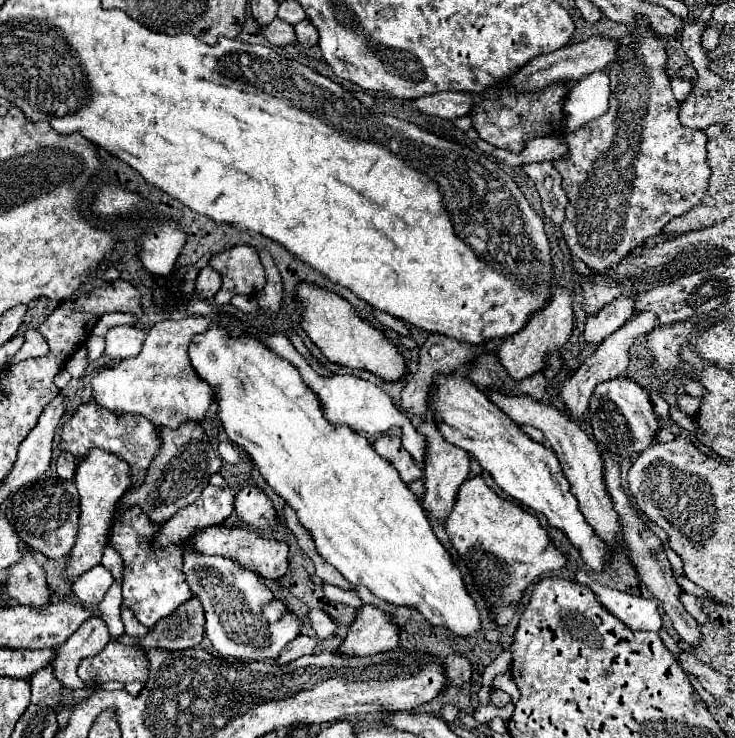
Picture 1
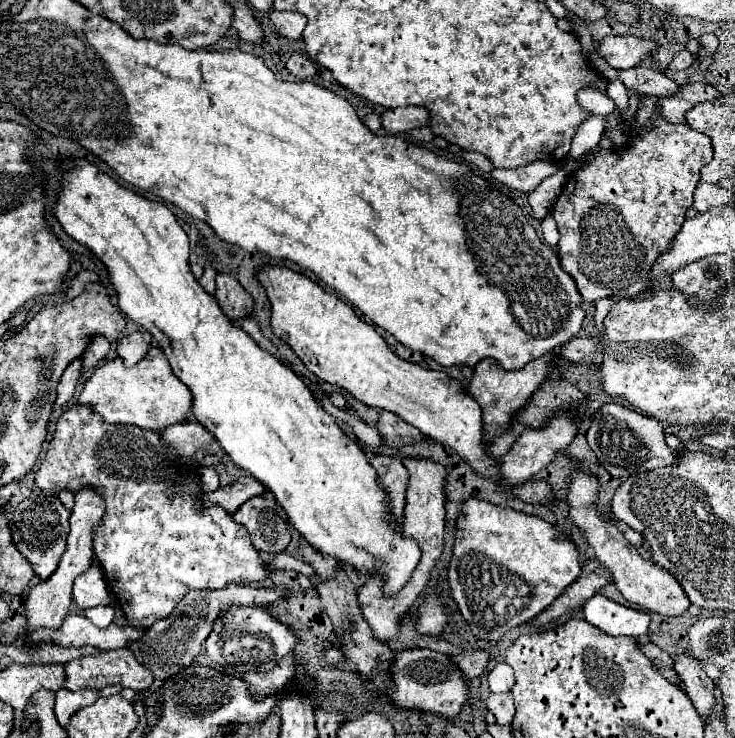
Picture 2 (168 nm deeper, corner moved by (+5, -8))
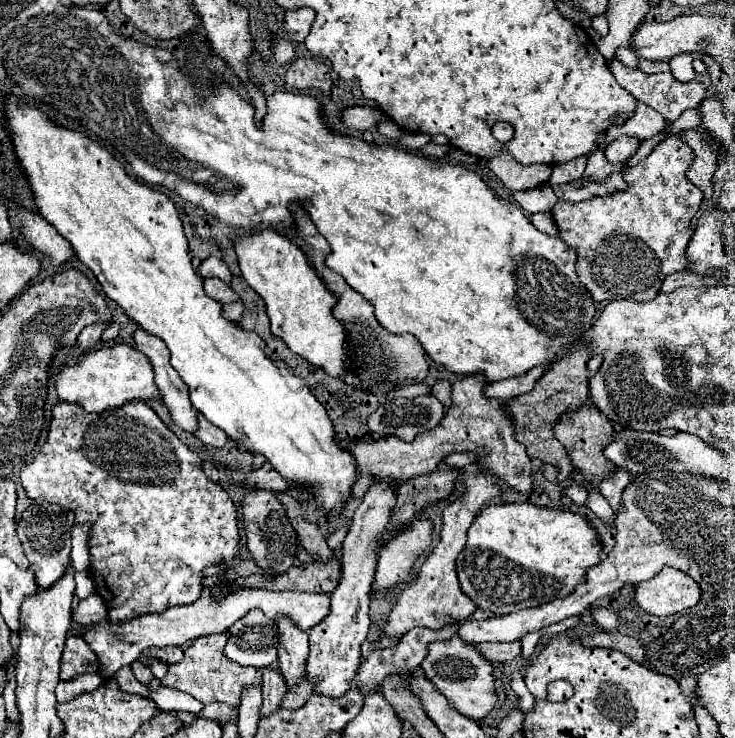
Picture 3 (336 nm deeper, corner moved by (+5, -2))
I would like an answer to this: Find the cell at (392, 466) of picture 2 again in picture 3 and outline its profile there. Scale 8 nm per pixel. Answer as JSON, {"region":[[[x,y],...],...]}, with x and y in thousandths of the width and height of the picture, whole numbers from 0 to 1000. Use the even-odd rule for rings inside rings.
{"region":[[[516,652],[502,660],[497,668],[491,684],[486,687],[475,722],[467,733],[467,752],[464,752],[464,768],[467,779],[459,793],[459,798],[450,804],[450,831],[423,852],[420,860],[420,893],[415,898],[415,920],[426,925],[426,939],[442,942],[442,944],[464,944],[469,934],[478,931],[480,915],[486,915],[486,907],[491,901],[491,871],[499,863],[502,855],[502,806],[505,806],[505,790],[510,782],[513,768],[513,744],[516,730],[527,720],[529,711],[529,695],[535,692],[537,682],[537,652]]]}

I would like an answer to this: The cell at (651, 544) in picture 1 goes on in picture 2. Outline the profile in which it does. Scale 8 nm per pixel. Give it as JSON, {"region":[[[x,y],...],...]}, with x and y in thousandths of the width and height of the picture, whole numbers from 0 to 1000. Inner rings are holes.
{"region":[[[935,882],[921,885],[918,890],[918,907],[932,928],[932,936],[937,947],[943,950],[946,961],[956,974],[962,974],[962,966],[973,958],[973,925],[962,917],[954,898],[937,888]]]}

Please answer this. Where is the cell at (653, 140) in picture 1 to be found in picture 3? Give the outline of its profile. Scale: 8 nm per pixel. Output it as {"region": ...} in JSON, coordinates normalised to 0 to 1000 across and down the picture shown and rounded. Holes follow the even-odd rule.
{"region":[[[916,183],[916,196],[894,196],[880,215],[848,234],[848,243],[856,248],[853,259],[826,267],[807,267],[790,275],[758,272],[750,283],[761,321],[774,335],[785,337],[785,370],[812,411],[829,411],[837,405],[878,411],[897,397],[907,373],[929,367],[932,356],[937,356],[937,351],[932,351],[932,340],[943,318],[940,297],[948,291],[956,272],[956,262],[932,240],[940,218],[940,202],[924,183]]]}

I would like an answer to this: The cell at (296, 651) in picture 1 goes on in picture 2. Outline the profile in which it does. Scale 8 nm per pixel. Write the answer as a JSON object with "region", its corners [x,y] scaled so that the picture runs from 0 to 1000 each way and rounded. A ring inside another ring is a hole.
{"region":[[[393,885],[390,890],[385,890],[382,898],[377,898],[374,907],[369,909],[344,909],[344,912],[333,912],[331,920],[339,925],[339,931],[344,934],[347,944],[363,944],[369,939],[377,939],[377,934],[382,934],[401,912],[401,890],[399,885]]]}

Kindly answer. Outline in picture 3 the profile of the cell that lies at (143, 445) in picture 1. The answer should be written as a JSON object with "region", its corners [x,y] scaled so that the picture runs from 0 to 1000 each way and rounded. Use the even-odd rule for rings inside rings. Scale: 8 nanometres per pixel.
{"region":[[[75,546],[69,554],[69,573],[67,573],[67,587],[61,595],[61,603],[56,611],[34,627],[29,636],[29,654],[39,676],[59,676],[72,684],[80,684],[86,692],[99,692],[102,695],[102,710],[124,706],[127,717],[121,722],[120,738],[121,752],[124,752],[124,766],[121,766],[121,779],[129,790],[129,801],[143,812],[146,825],[148,825],[148,839],[156,844],[162,841],[176,841],[197,831],[222,831],[230,822],[238,820],[260,820],[271,812],[273,798],[276,798],[276,782],[273,774],[284,766],[298,763],[301,757],[314,757],[325,747],[325,720],[322,720],[322,692],[309,671],[309,665],[298,657],[290,654],[279,646],[273,622],[254,606],[249,603],[235,584],[211,562],[211,557],[200,546],[170,546],[170,551],[154,551],[154,557],[140,557],[137,562],[127,562],[118,557],[110,557],[110,551],[102,551],[97,546]]]}

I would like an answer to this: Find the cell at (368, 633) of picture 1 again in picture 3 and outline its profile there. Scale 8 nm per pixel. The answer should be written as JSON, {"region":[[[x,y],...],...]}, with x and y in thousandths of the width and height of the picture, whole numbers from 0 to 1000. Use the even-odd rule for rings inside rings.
{"region":[[[562,703],[562,709],[554,711],[554,717],[548,717],[543,725],[529,730],[529,736],[516,747],[507,798],[521,798],[554,787],[565,755],[573,752],[573,747],[578,747],[586,736],[586,720],[589,711],[584,706]]]}

